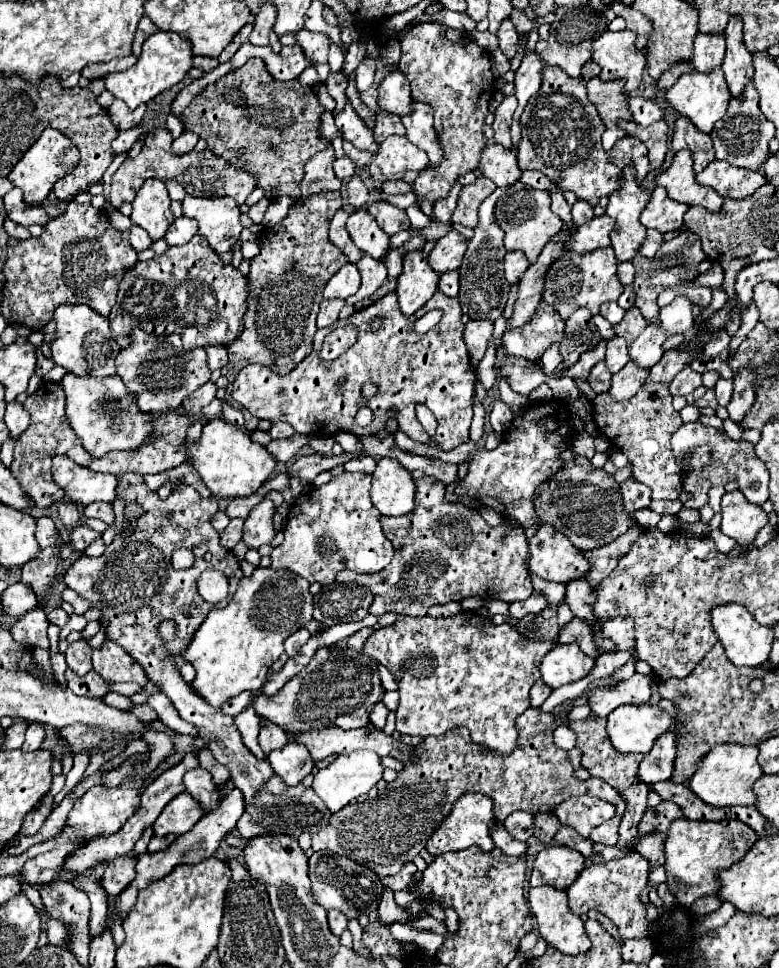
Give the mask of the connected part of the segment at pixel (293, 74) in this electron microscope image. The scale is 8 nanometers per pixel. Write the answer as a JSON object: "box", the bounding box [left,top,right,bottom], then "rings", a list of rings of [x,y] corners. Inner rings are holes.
{"box":[248,47,310,81],"rings":[[[248,47],[248,57],[260,57],[266,63],[270,75],[278,81],[292,81],[300,77],[300,73],[310,67],[310,59],[306,59],[302,47],[282,47],[280,53],[274,53],[270,47]]]}

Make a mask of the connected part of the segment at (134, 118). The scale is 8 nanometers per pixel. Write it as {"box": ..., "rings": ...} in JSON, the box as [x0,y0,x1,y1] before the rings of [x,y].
{"box":[108,99,146,131],"rings":[[[116,99],[116,101],[110,105],[110,109],[108,109],[108,113],[110,113],[114,125],[116,125],[120,131],[122,131],[122,129],[136,127],[136,125],[141,123],[145,111],[146,104],[141,104],[134,111],[130,111],[130,109],[126,107],[126,103],[122,103],[122,101],[118,101],[118,99]]]}

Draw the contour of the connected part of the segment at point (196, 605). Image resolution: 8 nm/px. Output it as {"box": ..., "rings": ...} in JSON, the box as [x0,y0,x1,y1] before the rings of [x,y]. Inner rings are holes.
{"box":[64,475,274,803],"rings":[[[120,475],[118,477],[118,497],[124,499],[124,503],[140,503],[142,509],[148,509],[146,513],[142,513],[142,517],[132,525],[134,533],[132,535],[116,535],[112,545],[106,547],[106,553],[98,559],[94,557],[86,557],[82,555],[66,573],[64,573],[64,583],[66,587],[70,587],[72,591],[76,591],[82,599],[88,599],[94,603],[94,607],[98,609],[104,609],[106,613],[106,619],[108,619],[108,639],[112,639],[114,643],[118,643],[120,647],[124,647],[146,671],[148,679],[154,681],[160,691],[174,703],[174,707],[178,709],[178,713],[182,715],[184,721],[192,723],[198,731],[200,731],[200,737],[204,739],[204,743],[210,747],[212,755],[216,757],[218,763],[222,763],[224,767],[228,767],[230,775],[232,775],[232,781],[234,785],[244,793],[244,799],[246,803],[252,803],[254,797],[256,797],[256,791],[274,775],[272,767],[268,761],[260,761],[256,759],[250,751],[246,751],[244,743],[242,743],[242,737],[238,735],[238,729],[234,727],[234,719],[224,715],[220,709],[214,709],[212,705],[208,705],[202,697],[198,697],[192,687],[182,679],[182,675],[178,673],[176,665],[174,665],[174,655],[180,655],[186,645],[190,643],[192,635],[196,633],[196,629],[200,627],[200,623],[206,619],[206,613],[214,607],[224,607],[232,601],[232,595],[242,579],[242,569],[240,569],[240,563],[238,559],[234,557],[232,551],[226,551],[222,545],[220,545],[220,537],[218,537],[218,531],[210,525],[210,517],[218,511],[218,503],[214,497],[208,497],[204,499],[194,487],[190,485],[182,485],[180,489],[172,491],[172,495],[162,501],[156,493],[148,491],[148,487],[144,485],[142,477],[140,475]],[[178,547],[184,547],[184,549],[190,549],[194,555],[196,555],[196,565],[192,569],[186,569],[186,571],[176,571],[172,569],[170,565],[170,555],[174,549]],[[204,553],[212,553],[212,559],[210,561],[204,561]],[[204,569],[220,569],[226,573],[228,581],[230,581],[230,595],[220,601],[220,603],[206,603],[200,595],[198,595],[198,589],[196,589],[196,581],[198,581],[198,575],[204,571]],[[164,619],[172,619],[176,623],[176,635],[172,641],[164,641],[158,637],[158,627]]]}

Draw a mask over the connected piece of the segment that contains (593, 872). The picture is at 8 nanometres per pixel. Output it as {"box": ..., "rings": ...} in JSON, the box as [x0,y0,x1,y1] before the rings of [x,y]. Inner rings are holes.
{"box":[568,851,652,939],"rings":[[[630,851],[622,859],[588,865],[582,875],[568,887],[570,909],[576,915],[588,915],[590,909],[608,917],[618,929],[622,939],[646,939],[650,937],[652,923],[646,919],[646,909],[640,903],[640,891],[648,885],[648,861],[638,853]]]}

